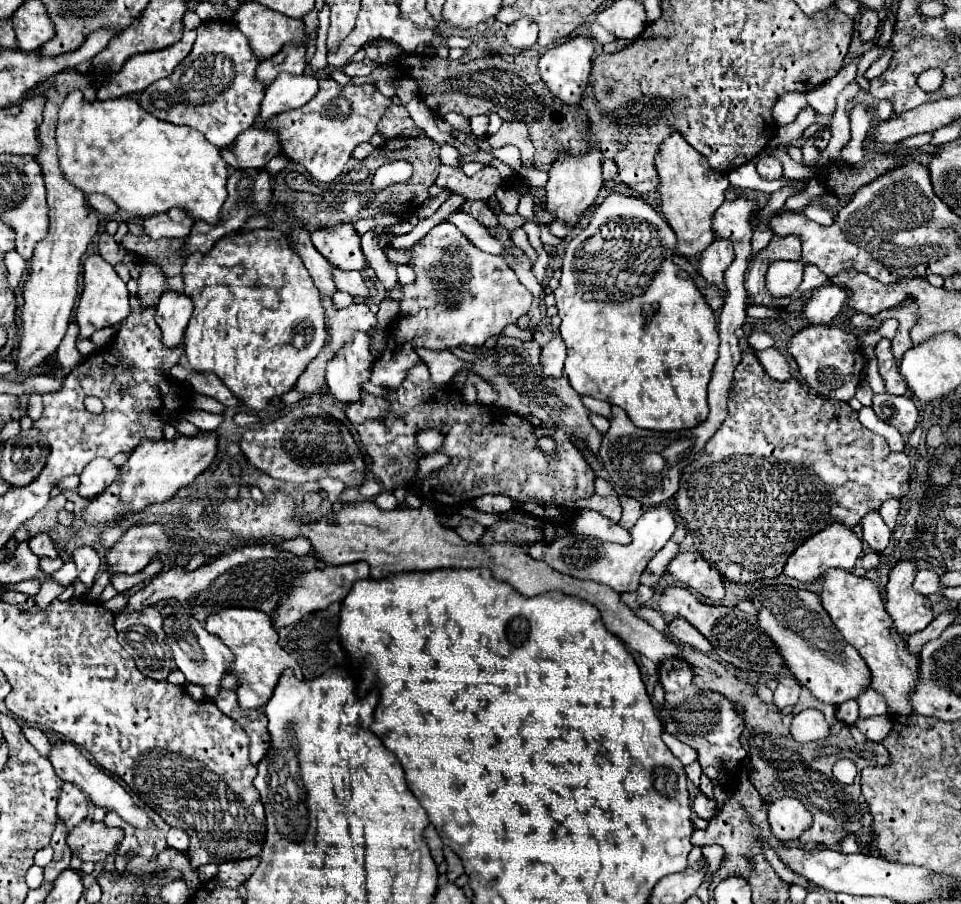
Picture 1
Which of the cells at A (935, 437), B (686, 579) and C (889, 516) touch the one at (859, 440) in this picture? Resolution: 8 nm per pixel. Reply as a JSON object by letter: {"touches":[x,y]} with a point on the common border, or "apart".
{"A":"apart","B":{"touches":[710,562]},"C":{"touches":[888,499]}}

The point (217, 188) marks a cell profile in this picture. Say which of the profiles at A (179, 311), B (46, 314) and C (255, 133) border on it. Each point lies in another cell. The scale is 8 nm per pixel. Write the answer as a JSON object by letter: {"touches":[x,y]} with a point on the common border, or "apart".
{"A":"apart","B":{"touches":[57,142]},"C":{"touches":[224,158]}}

